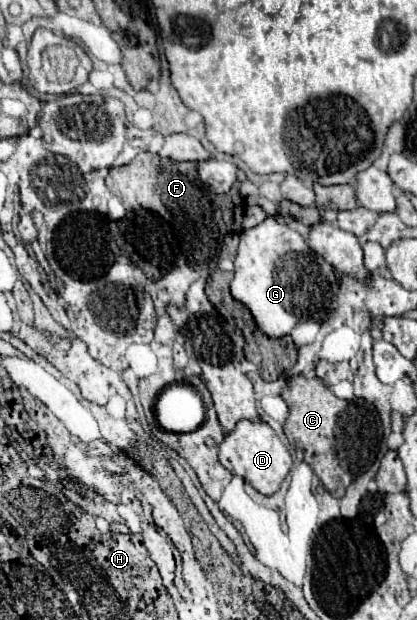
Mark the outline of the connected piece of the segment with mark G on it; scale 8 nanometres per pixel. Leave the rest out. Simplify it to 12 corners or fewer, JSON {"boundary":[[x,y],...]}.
{"boundary":[[289,225],[241,231],[231,295],[267,337],[331,307],[335,269]]}

